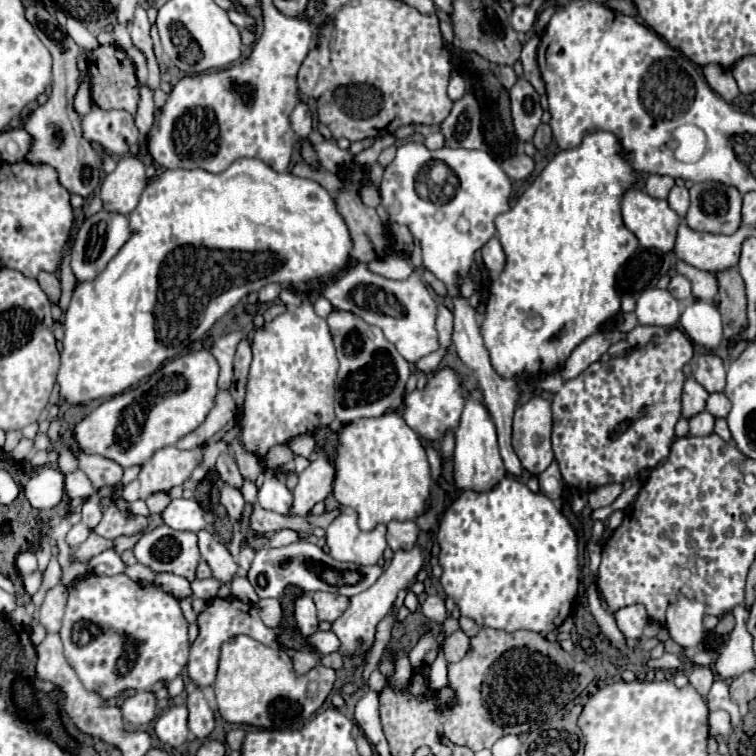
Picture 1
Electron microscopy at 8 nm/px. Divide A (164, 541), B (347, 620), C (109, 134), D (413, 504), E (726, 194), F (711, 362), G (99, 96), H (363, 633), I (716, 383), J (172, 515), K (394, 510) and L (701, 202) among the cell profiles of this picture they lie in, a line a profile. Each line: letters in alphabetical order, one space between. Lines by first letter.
A
B H
C
D K
E L
F I
G
J

